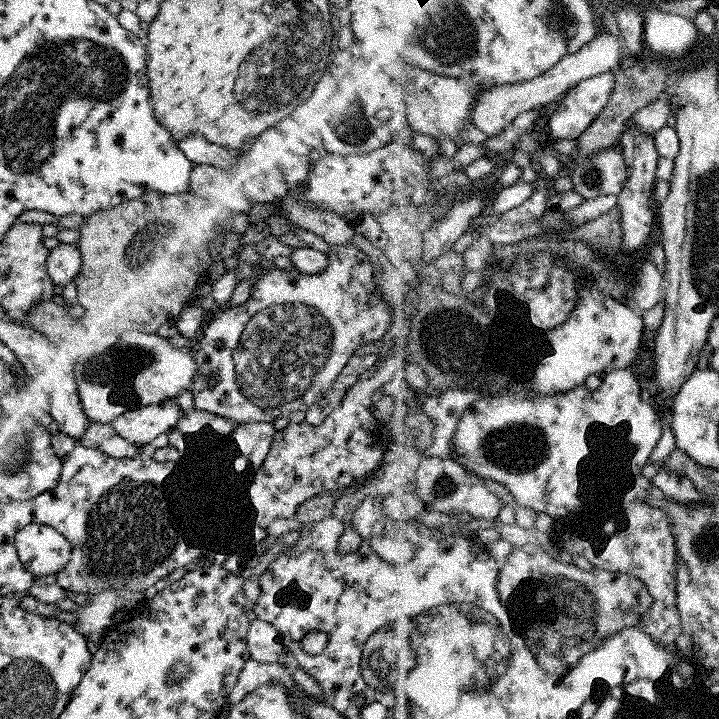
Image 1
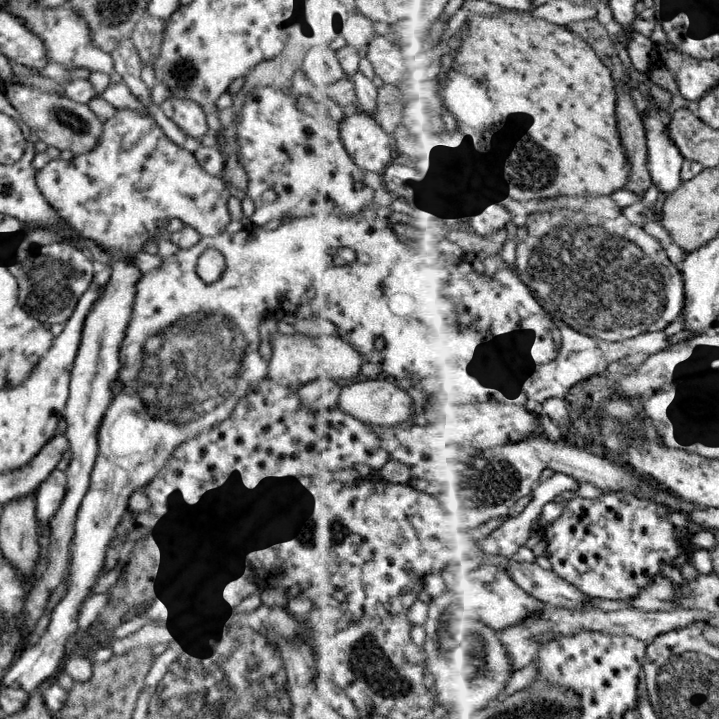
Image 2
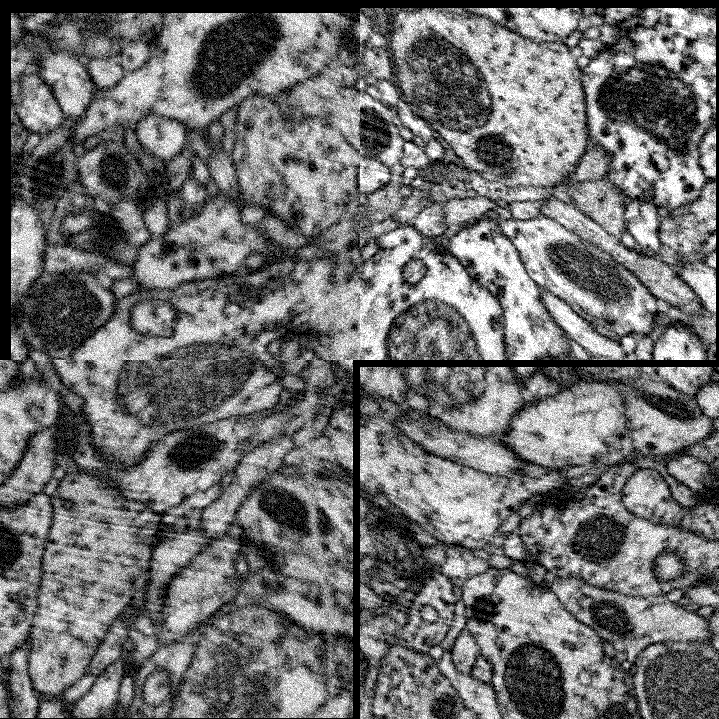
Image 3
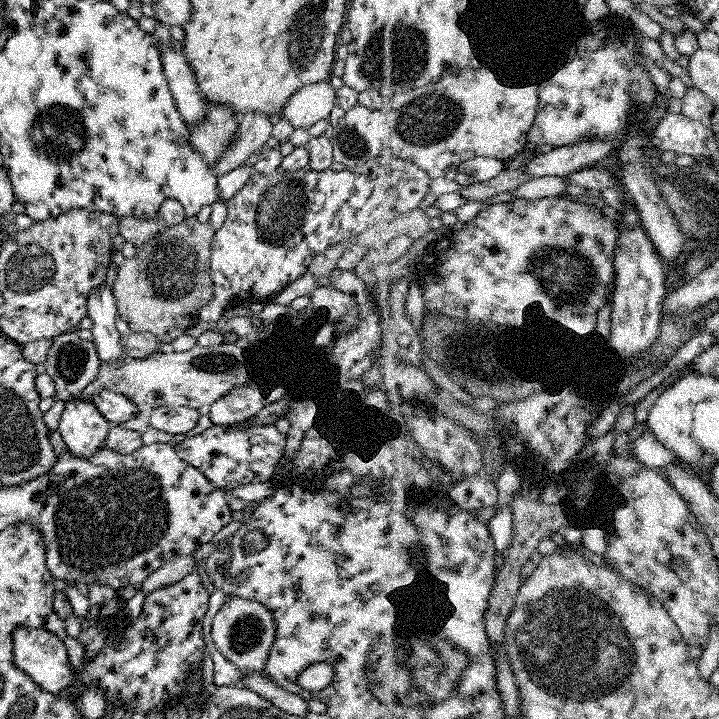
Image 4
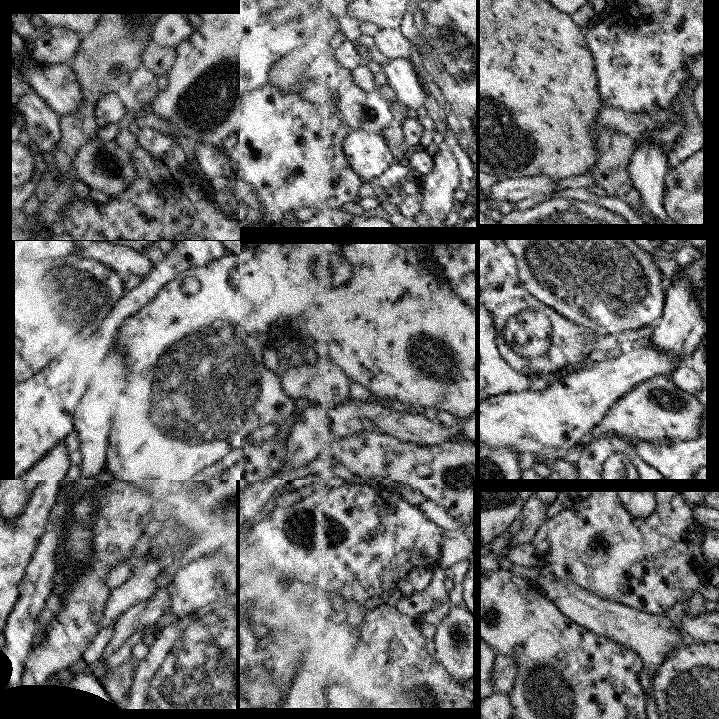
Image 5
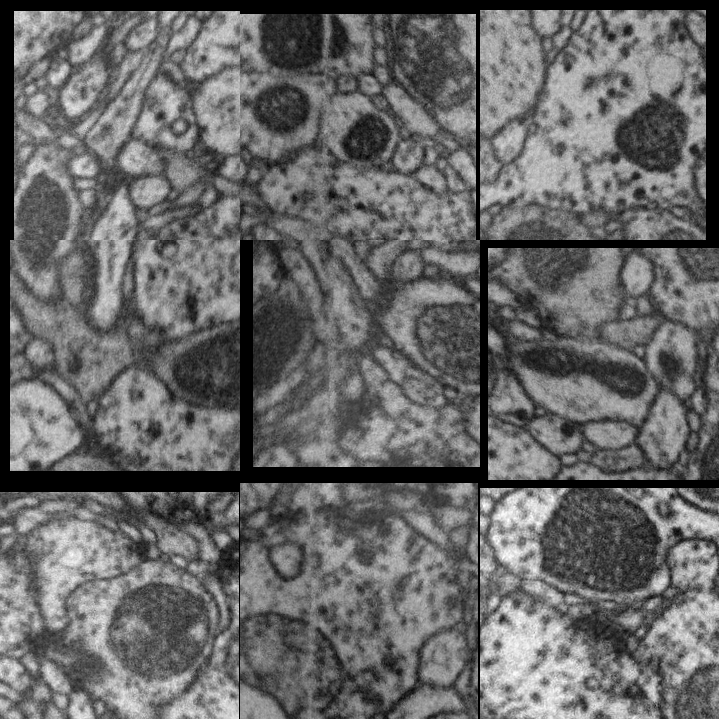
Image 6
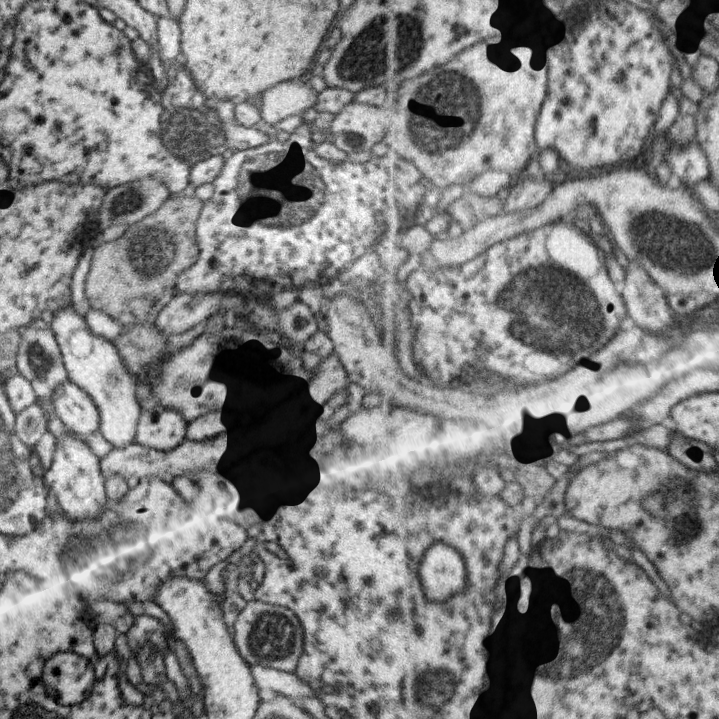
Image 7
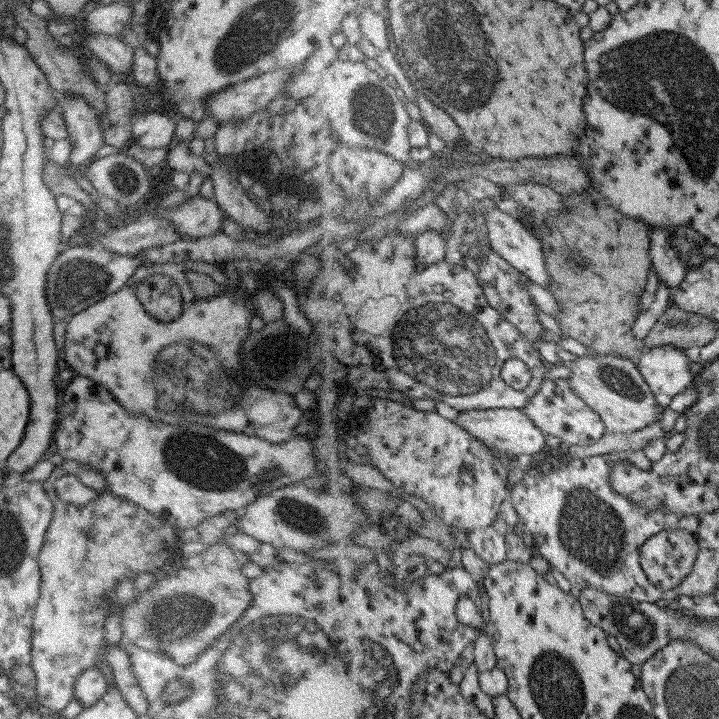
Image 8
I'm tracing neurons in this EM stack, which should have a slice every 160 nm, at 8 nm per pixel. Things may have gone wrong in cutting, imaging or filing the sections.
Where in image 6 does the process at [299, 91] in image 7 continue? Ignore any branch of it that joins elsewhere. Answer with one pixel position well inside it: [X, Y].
[410, 114]

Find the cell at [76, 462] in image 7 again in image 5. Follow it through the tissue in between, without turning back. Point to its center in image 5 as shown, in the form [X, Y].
[681, 330]

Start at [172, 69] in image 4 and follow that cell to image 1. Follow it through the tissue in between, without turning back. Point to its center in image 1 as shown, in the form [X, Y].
[196, 149]

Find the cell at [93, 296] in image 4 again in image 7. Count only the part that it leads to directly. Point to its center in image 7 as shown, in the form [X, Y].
[92, 364]

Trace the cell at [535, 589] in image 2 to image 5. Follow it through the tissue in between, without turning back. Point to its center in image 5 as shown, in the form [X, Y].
[653, 637]

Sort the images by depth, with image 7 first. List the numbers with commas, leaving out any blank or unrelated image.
7, 4, 6, 1, 8, 3, 5, 2

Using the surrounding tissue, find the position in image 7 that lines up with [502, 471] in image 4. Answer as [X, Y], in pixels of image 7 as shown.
[507, 463]

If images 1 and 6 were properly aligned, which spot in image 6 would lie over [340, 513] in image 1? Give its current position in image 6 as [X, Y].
[374, 519]

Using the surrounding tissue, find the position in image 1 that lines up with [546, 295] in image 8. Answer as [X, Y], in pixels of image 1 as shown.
[184, 280]

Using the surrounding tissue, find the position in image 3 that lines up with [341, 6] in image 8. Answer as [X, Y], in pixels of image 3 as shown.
[352, 36]

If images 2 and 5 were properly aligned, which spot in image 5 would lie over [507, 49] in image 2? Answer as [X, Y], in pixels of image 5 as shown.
[495, 29]

